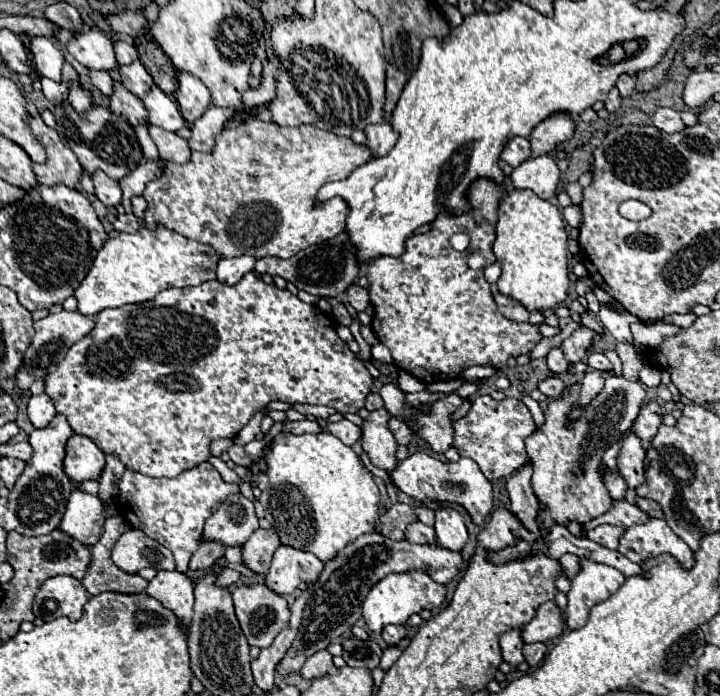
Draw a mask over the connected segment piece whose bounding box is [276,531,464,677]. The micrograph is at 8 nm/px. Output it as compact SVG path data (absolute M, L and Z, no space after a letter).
M378 531L358 537L354 543L348 543L334 559L324 563L324 571L318 579L318 587L314 587L314 593L306 603L298 635L292 647L282 657L282 661L276 665L276 671L282 677L298 673L308 657L326 649L332 643L332 639L346 633L360 619L362 601L366 593L382 577L390 573L404 573L404 571L418 569L428 573L434 581L446 585L452 581L452 577L458 575L462 563L464 563L462 553L454 553L438 545L412 545L408 541L390 541Z

